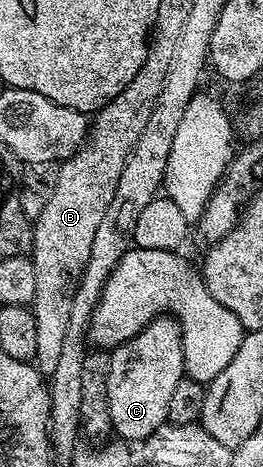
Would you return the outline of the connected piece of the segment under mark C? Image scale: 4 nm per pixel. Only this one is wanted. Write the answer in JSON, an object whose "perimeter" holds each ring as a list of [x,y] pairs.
{"perimeter":[[[164,314],[110,353],[107,379],[109,418],[114,435],[124,442],[142,442],[167,423],[169,401],[177,382],[185,379],[183,334],[178,320]]]}

